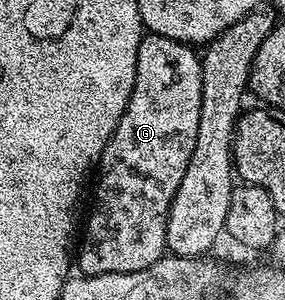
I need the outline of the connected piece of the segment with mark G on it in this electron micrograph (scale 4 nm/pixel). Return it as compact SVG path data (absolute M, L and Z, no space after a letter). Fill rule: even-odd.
M144 34L137 49L137 77L129 105L97 164L99 184L95 187L95 204L87 219L83 248L77 251L77 267L82 274L137 273L141 269L149 269L157 260L164 258L168 250L166 221L170 203L185 175L185 169L189 169L189 159L193 157L193 147L197 145L203 65L195 51L194 46L181 41Z

